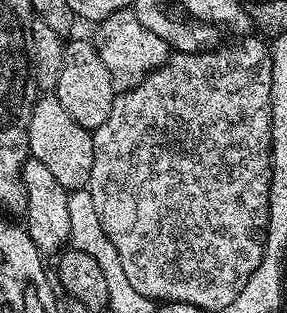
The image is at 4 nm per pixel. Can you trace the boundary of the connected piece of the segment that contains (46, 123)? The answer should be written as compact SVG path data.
M53 93L41 95L39 102L35 101L30 107L30 119L26 125L30 157L40 160L52 172L67 192L73 192L89 187L92 176L92 152L94 151L94 136L91 131L84 129L60 104L60 100Z

